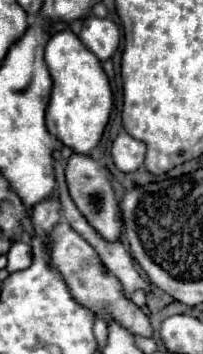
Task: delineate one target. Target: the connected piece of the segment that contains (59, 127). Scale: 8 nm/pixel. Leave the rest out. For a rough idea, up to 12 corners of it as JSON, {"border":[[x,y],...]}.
{"border":[[71,30],[51,36],[47,130],[97,148],[113,106],[101,62]]}

